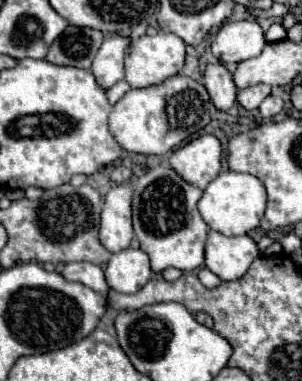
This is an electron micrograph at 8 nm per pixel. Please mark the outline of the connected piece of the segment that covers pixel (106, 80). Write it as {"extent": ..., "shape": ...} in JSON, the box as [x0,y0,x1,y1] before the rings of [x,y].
{"extent":[91,36,129,90],"shape":[[[111,36],[101,44],[93,60],[91,72],[103,90],[109,90],[115,82],[125,78],[123,56],[127,46],[129,46],[129,38],[121,38],[121,36]]]}

